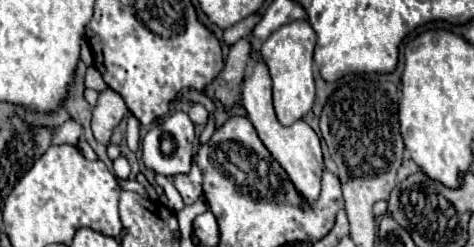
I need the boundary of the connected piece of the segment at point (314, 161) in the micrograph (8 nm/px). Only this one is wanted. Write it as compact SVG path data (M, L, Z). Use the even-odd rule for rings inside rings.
M252 50L252 70L248 70L244 80L242 80L240 98L242 98L242 106L248 114L248 120L256 128L256 132L258 132L260 140L264 142L264 146L278 160L278 164L288 172L290 180L294 182L296 190L302 194L304 202L306 204L314 202L320 194L320 176L322 176L322 170L324 170L320 138L316 136L316 132L304 120L300 120L292 126L282 126L276 120L274 106L272 106L272 78L270 78L266 62L262 60L260 52L256 52L256 50Z

